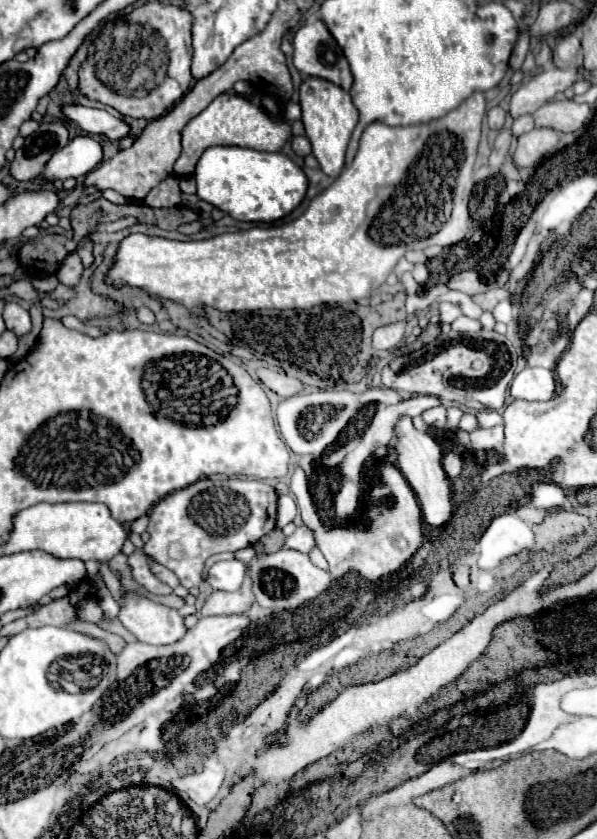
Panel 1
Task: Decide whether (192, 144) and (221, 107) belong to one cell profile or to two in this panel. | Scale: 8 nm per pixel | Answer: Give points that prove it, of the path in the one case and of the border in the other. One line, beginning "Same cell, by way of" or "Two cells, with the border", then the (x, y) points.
Same cell, by way of (198, 121)

